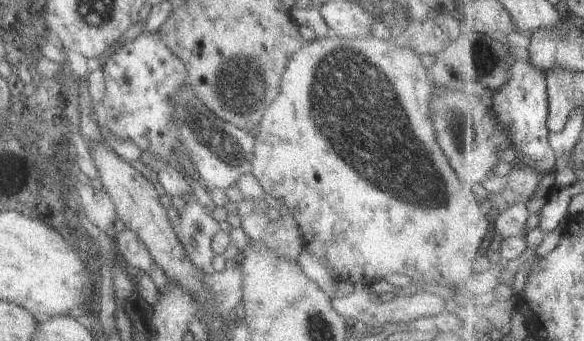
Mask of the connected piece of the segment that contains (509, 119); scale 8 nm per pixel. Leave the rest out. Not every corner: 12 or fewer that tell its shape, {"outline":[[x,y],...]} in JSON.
{"outline":[[509,52],[492,100],[516,164],[553,172],[547,74]]}

